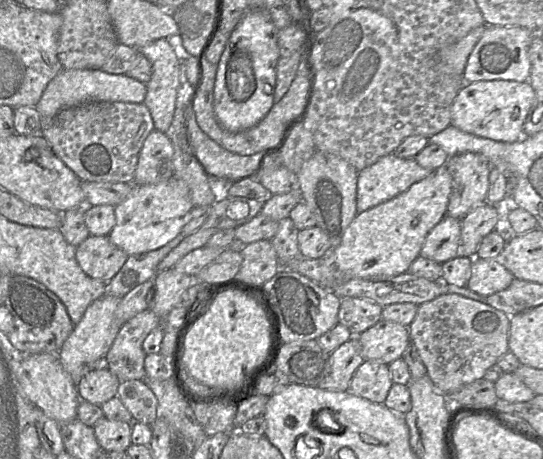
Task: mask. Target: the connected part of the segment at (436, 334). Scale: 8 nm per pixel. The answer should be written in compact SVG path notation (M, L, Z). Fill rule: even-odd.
M445 293L418 306L416 316L408 326L408 332L409 340L415 345L427 376L438 391L448 396L465 385L482 379L485 371L509 351L509 325L510 316L503 311L459 294Z

